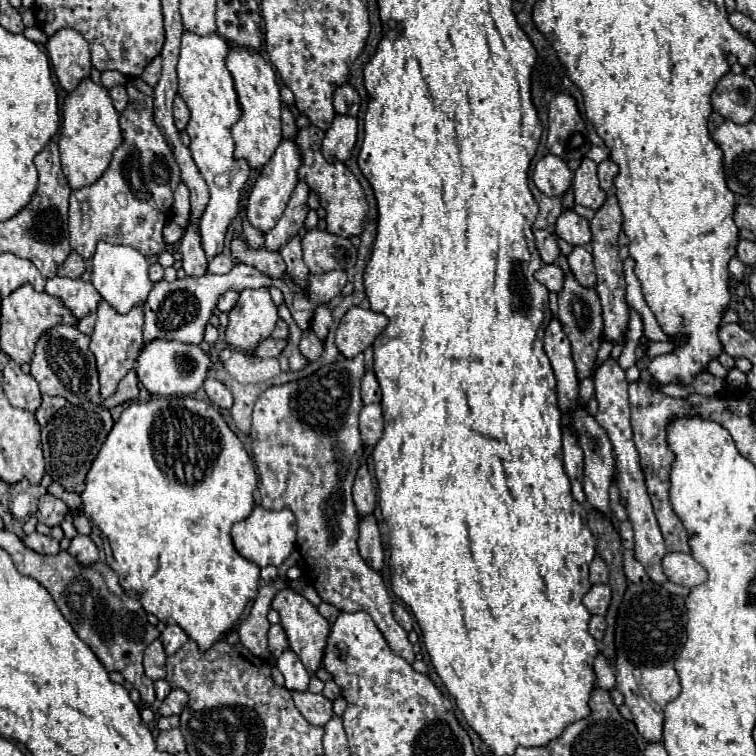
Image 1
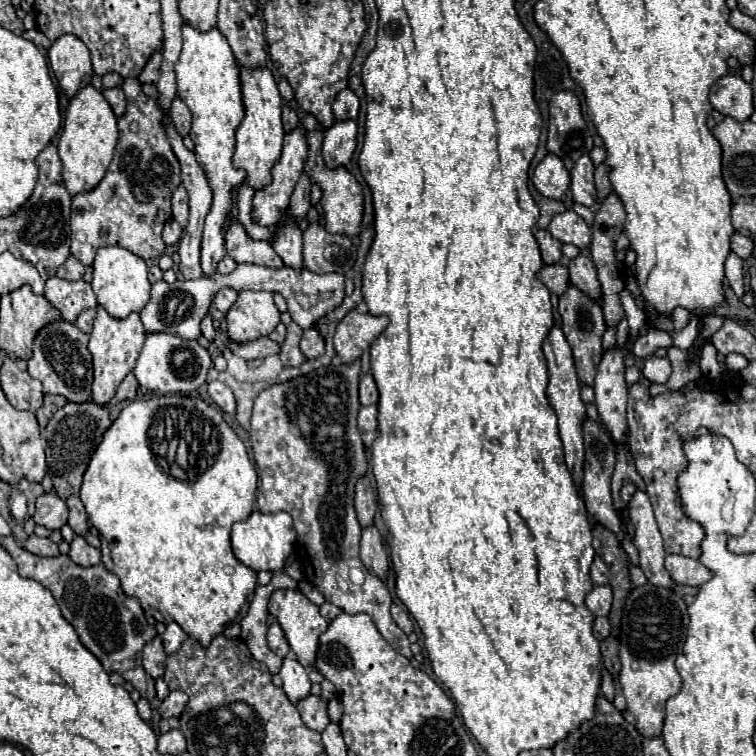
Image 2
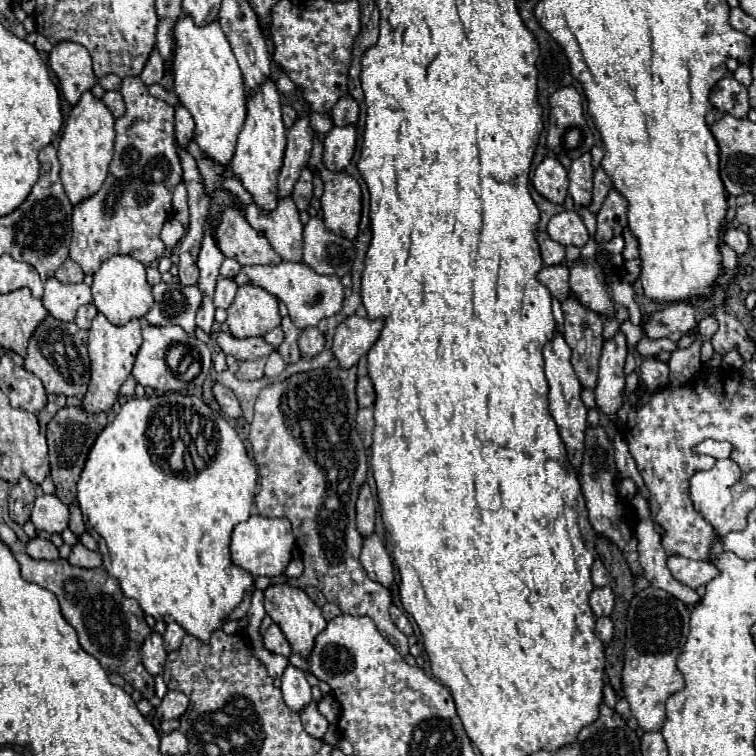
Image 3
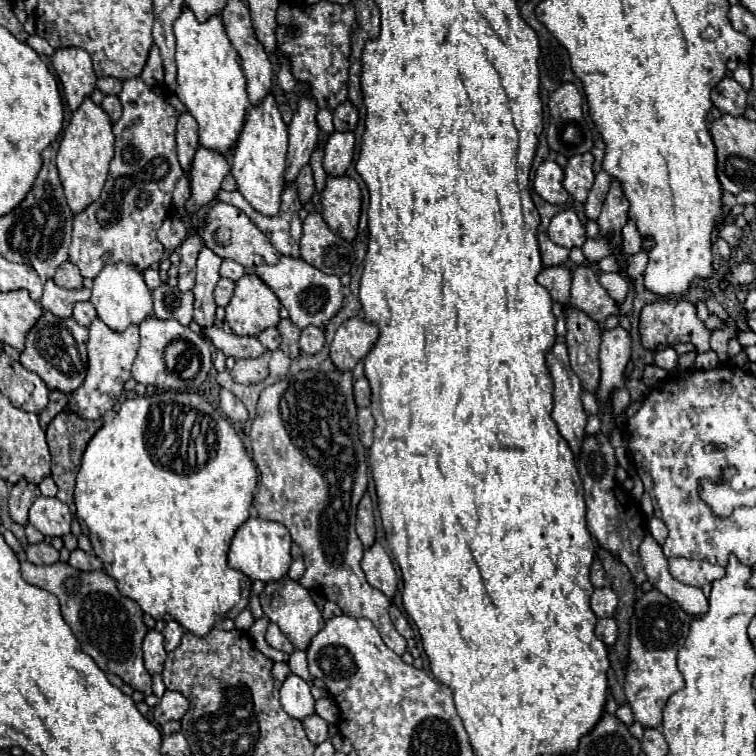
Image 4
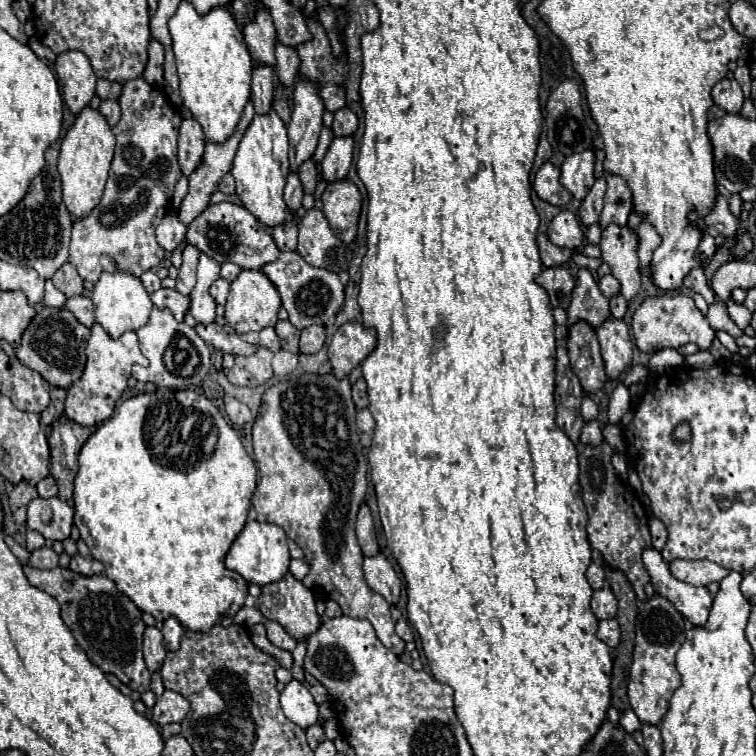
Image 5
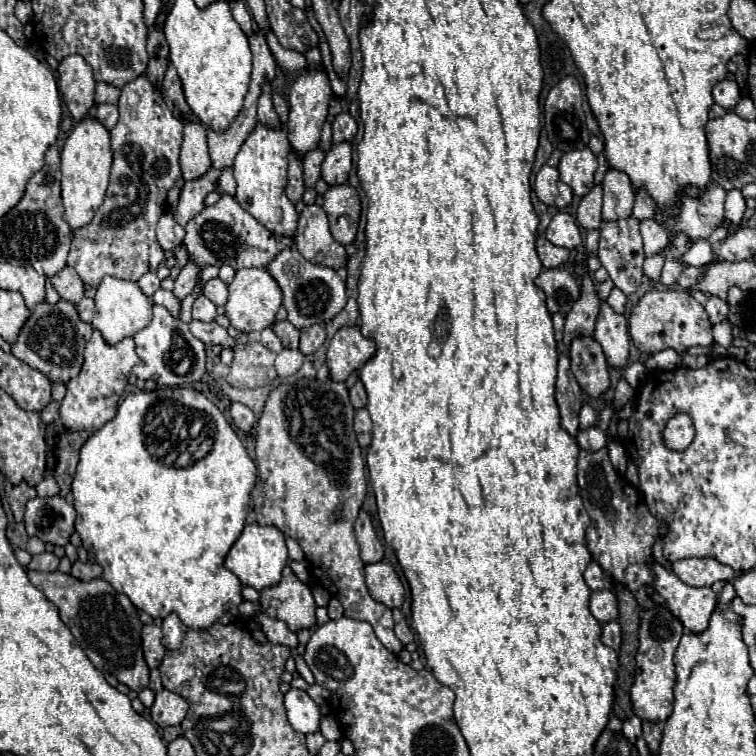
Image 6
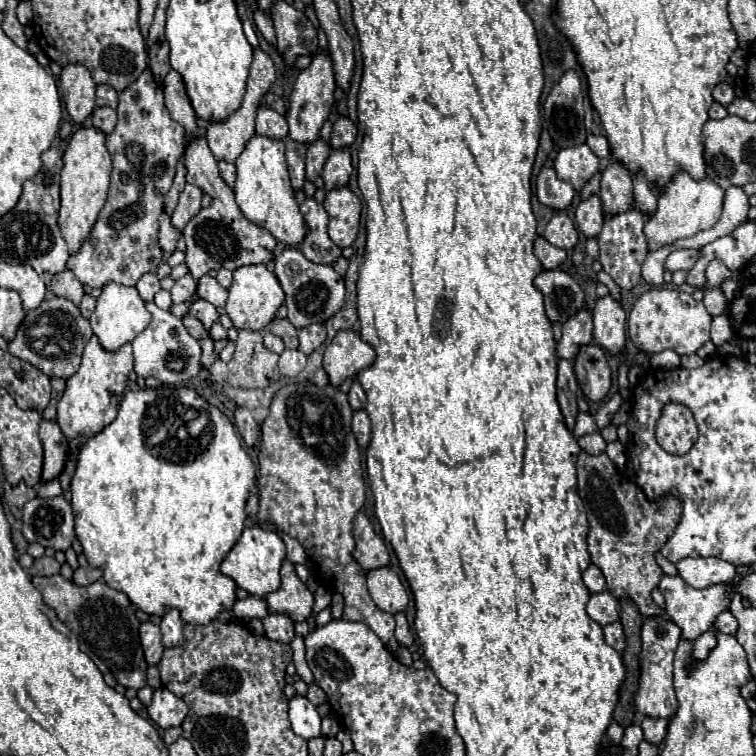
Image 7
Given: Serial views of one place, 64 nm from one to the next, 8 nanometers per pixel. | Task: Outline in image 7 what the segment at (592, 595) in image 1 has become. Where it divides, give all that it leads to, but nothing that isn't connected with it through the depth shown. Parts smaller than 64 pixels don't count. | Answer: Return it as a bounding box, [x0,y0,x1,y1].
[586,590,620,626]

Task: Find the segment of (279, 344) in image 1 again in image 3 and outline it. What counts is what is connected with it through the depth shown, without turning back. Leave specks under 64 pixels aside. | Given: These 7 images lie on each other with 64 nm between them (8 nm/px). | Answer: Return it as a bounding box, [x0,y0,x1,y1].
[216,332,274,360]

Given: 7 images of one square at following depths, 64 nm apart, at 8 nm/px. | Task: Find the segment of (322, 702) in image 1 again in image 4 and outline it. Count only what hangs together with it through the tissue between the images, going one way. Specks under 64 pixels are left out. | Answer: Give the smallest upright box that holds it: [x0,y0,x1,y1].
[302,714,328,746]

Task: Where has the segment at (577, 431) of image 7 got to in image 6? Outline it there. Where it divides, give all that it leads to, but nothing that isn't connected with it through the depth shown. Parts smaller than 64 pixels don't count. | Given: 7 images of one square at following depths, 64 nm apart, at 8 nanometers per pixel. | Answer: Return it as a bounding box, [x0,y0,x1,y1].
[580,404,596,430]

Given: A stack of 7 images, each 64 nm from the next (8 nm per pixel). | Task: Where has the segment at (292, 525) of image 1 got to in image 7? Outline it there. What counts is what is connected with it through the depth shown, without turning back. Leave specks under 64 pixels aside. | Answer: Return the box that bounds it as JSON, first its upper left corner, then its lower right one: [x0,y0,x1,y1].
[220,526,286,598]

